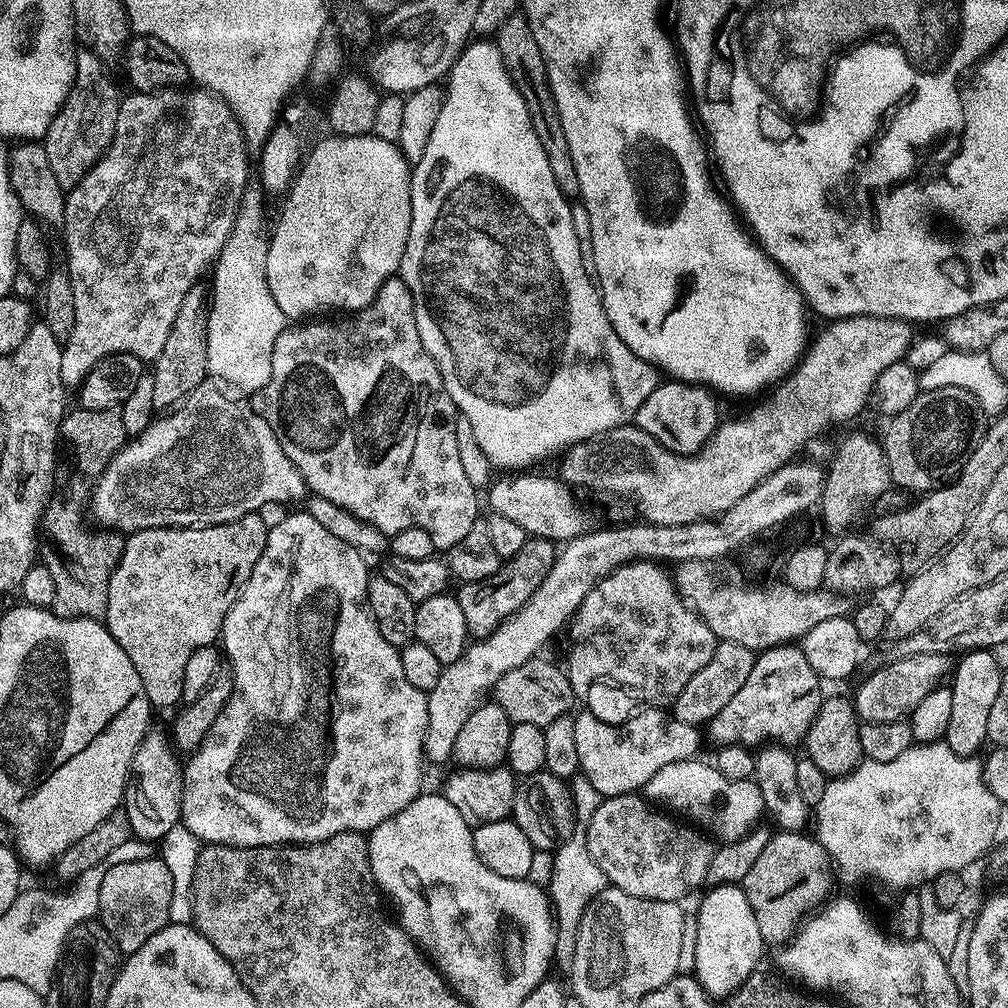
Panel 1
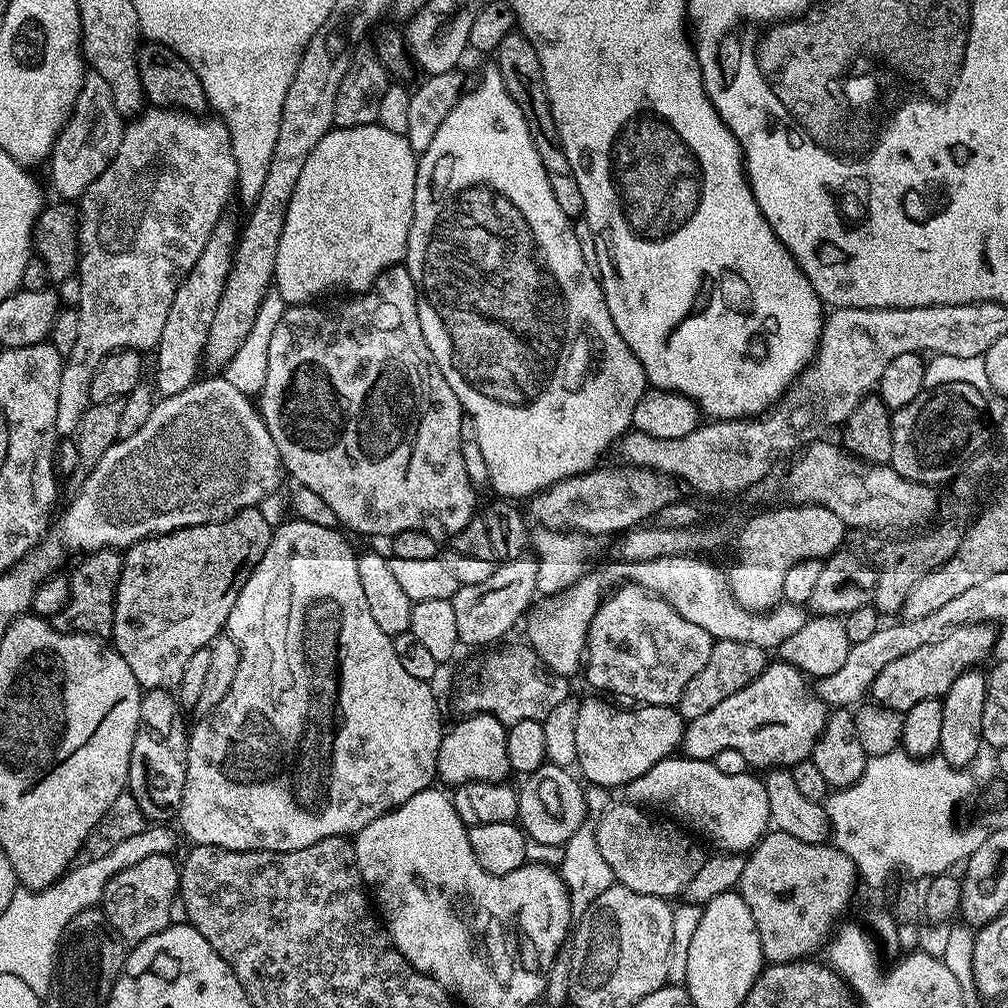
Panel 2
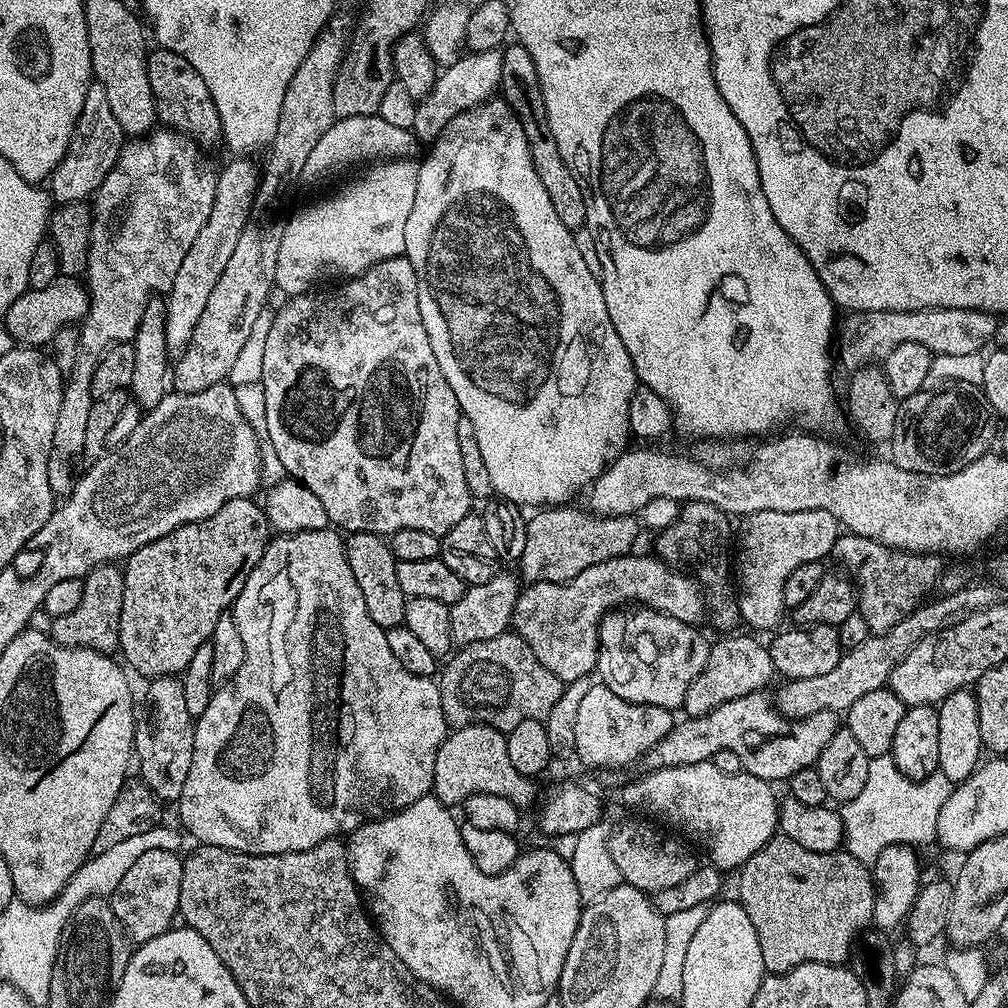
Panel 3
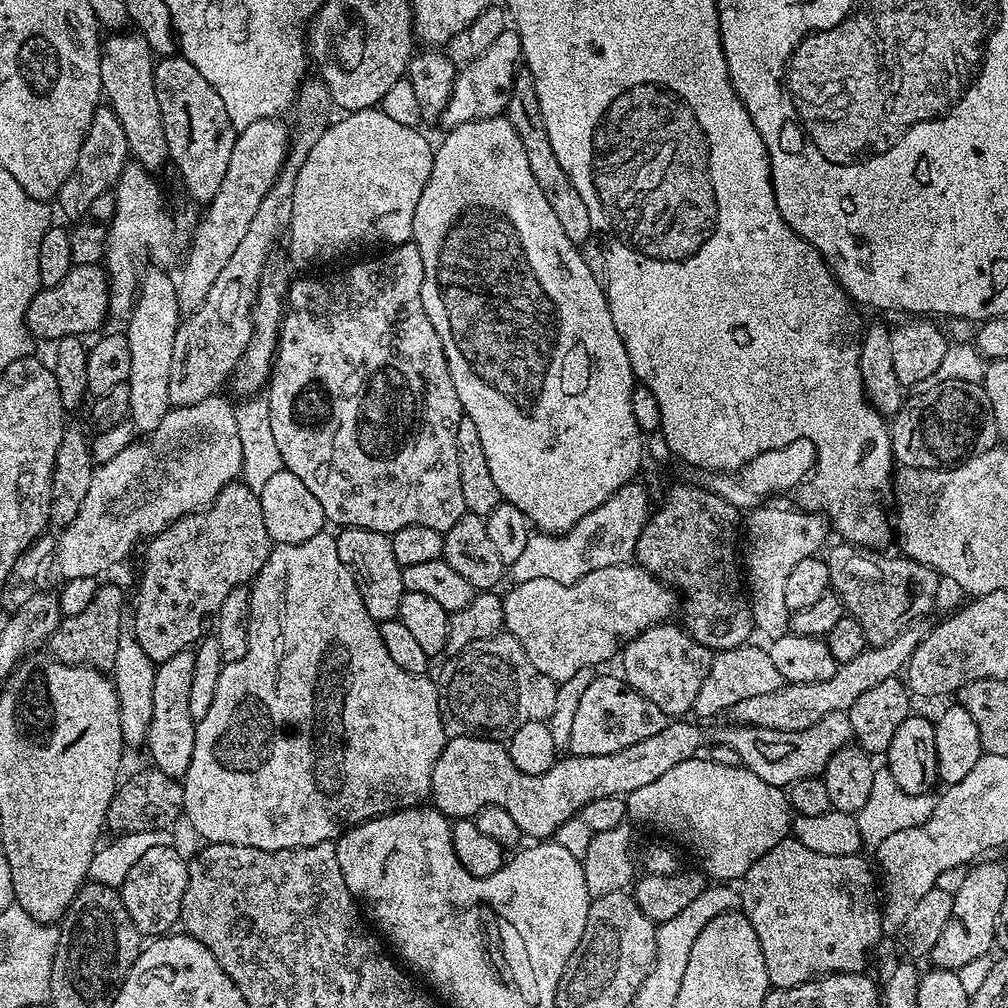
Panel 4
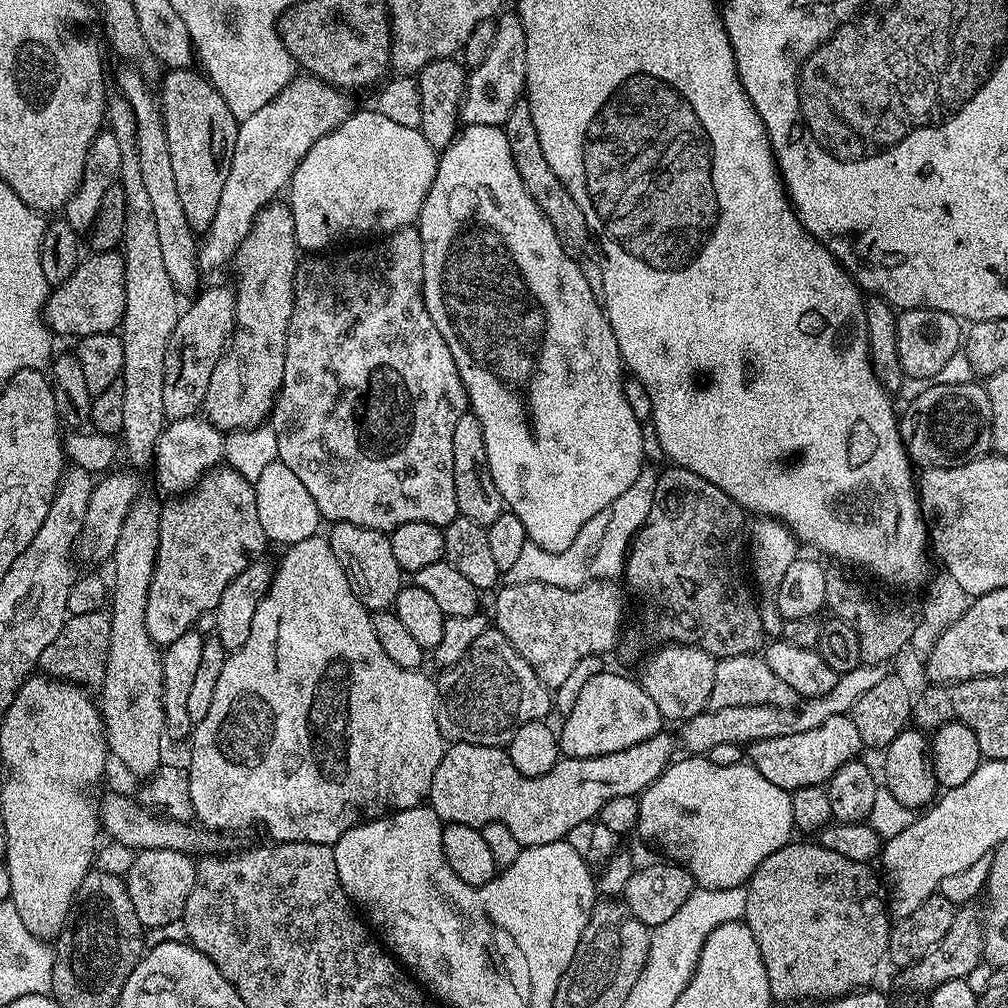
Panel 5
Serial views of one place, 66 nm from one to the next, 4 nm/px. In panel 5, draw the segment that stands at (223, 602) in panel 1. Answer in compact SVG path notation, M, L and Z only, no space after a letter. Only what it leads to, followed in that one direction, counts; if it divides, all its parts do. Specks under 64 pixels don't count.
M217 466L204 473L195 488L183 493L173 504L164 504L160 514L160 537L154 578L146 598L146 630L158 646L182 638L197 627L196 620L212 614L222 598L222 590L246 570L253 560L263 557L266 537L258 520L253 483L229 466Z

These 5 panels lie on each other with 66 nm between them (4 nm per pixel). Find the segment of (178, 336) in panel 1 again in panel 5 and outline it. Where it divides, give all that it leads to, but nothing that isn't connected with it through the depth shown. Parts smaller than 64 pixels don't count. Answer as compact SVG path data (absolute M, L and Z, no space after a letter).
M297 74L262 110L239 121L238 138L234 142L234 158L230 175L222 186L214 222L199 241L196 262L201 273L220 268L235 257L237 249L252 228L257 213L271 203L280 191L292 183L297 166L306 158L310 146L330 134L348 116L354 105L347 91L341 90L311 74Z

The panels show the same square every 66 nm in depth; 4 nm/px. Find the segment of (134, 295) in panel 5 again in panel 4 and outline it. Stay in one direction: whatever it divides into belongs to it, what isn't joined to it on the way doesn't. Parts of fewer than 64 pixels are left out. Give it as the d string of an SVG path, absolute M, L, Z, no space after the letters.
M152 268L143 273L140 278L140 286L136 293L136 301L132 307L132 313L126 317L126 335L130 342L130 374L128 385L130 386L130 406L128 407L128 419L136 427L137 433L147 434L162 422L170 407L170 361L174 359L174 334L178 330L182 319L182 313L178 306L178 294L176 293L175 279L158 269Z

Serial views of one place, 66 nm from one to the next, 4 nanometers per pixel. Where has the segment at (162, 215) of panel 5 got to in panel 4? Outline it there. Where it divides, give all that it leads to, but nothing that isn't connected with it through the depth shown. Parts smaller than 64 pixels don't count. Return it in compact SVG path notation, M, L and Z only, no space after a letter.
M120 30L103 41L100 45L100 87L107 107L114 110L118 122L122 122L122 131L126 133L126 142L131 159L147 168L149 172L159 173L163 164L169 163L168 147L166 146L166 130L162 130L162 110L158 110L158 94L154 90L154 53L146 38L135 30Z

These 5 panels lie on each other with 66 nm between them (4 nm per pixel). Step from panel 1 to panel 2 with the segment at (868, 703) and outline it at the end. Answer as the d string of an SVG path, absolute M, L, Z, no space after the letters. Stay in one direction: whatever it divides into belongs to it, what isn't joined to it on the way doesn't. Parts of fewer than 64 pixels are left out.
M963 624L961 628L951 628L934 642L918 646L918 650L890 662L890 666L874 678L871 699L884 708L893 708L903 714L910 710L910 706L918 706L918 702L943 698L950 686L954 686L954 678L980 666L991 654L996 644L996 632L991 624Z

